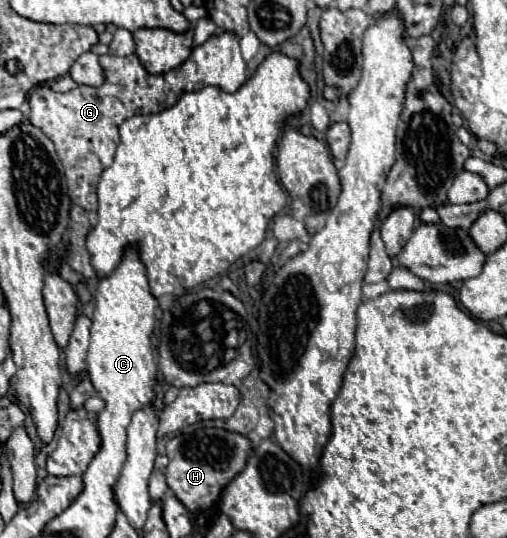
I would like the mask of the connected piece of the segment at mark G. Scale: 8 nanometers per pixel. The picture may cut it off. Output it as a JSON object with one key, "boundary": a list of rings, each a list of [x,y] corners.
{"boundary":[[[233,31],[215,33],[203,45],[193,47],[185,63],[161,75],[147,73],[137,55],[101,55],[99,65],[105,73],[105,83],[99,87],[77,85],[67,93],[55,93],[47,85],[39,85],[29,93],[29,121],[55,143],[59,161],[65,169],[69,197],[87,211],[97,211],[95,189],[101,173],[115,157],[115,127],[133,115],[151,115],[171,107],[185,91],[197,91],[205,85],[213,85],[231,93],[247,81],[245,61]]]}

